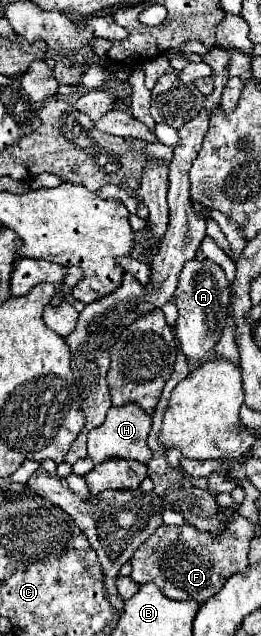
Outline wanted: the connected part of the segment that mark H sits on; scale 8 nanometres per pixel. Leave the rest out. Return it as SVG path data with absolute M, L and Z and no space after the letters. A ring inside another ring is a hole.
M135 402L113 406L107 412L107 420L95 430L89 430L87 452L95 464L107 458L127 458L127 460L137 460L137 462L147 464L151 458L151 450L147 446L149 430L151 430L151 414L147 414L141 406L135 406Z

